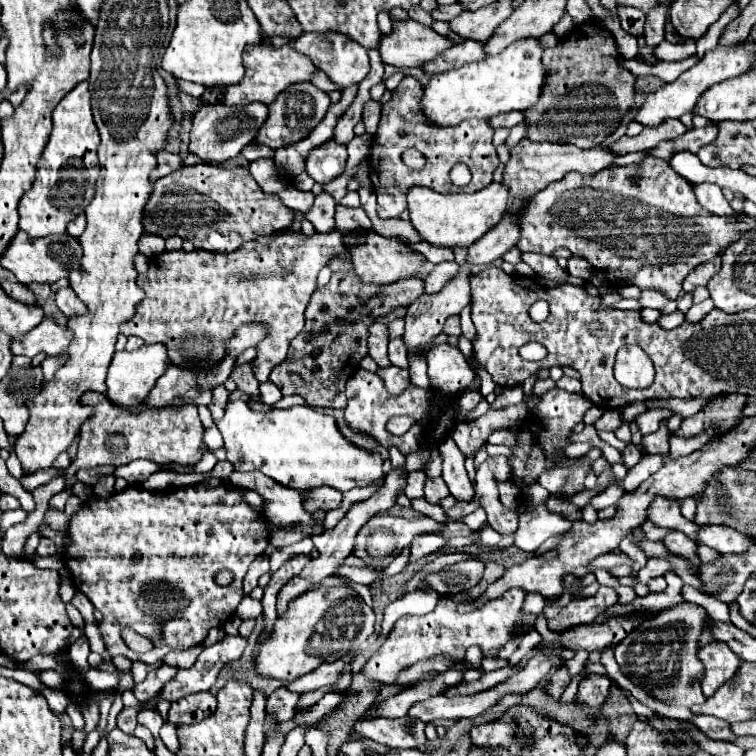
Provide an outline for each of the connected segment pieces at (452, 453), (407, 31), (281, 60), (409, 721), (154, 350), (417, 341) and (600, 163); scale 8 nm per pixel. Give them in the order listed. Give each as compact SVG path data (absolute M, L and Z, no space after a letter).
M450 436L440 442L438 450L442 454L442 478L448 484L450 494L458 500L470 500L474 496L474 488L464 468L464 454Z
M416 20L394 22L392 34L382 36L380 54L384 64L392 64L398 68L422 66L424 62L434 60L438 54L456 46L448 36L438 34L432 28L418 24Z
M292 42L284 44L282 48L270 48L266 44L246 46L246 50L242 54L242 60L244 60L246 74L240 82L226 88L226 94L224 94L224 104L226 106L246 106L250 102L270 104L270 102L274 102L274 98L282 90L286 90L288 86L298 84L298 82L310 82L312 74L318 72L318 68L310 62L310 58L306 58L304 54L294 50Z
M376 718L354 726L358 736L372 738L393 749L423 748L427 738L426 724L414 718Z
M144 344L142 348L134 350L134 352L116 352L108 370L108 378L106 378L106 386L108 386L108 398L114 404L120 406L138 406L146 394L154 388L154 382L166 372L166 346L162 344Z
M464 268L460 272L460 276L450 282L442 292L438 294L422 294L422 298L414 300L412 306L406 306L406 328L402 334L404 346L408 350L408 354L416 354L416 352L424 352L426 348L430 348L432 340L442 332L442 326L446 322L446 318L450 318L452 314L460 314L460 310L470 302L470 288L468 288L468 270Z
M522 138L516 146L510 148L510 160L504 170L504 184L510 188L510 198L516 196L534 196L538 190L544 190L548 184L560 180L566 172L578 174L598 174L604 168L610 168L618 154L610 154L608 146L580 150L574 144L554 144L554 142L532 142Z

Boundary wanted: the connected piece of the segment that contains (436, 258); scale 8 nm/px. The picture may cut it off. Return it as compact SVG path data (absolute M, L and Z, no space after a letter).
M399 237L401 242L410 244L412 248L418 250L418 252L424 254L426 259L433 264L439 264L442 262L453 262L455 260L454 252L452 249L443 247L433 247L427 242L421 241L416 244L412 244L407 238Z

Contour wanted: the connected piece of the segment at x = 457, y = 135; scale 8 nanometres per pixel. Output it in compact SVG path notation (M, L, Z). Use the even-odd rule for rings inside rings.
M406 76L398 84L398 88L392 90L392 98L382 106L380 124L378 124L376 134L372 136L368 166L370 166L372 186L378 196L380 218L400 218L400 214L406 208L406 194L410 190L410 184L428 186L442 194L476 192L492 182L492 174L500 164L496 146L492 144L494 128L490 126L488 120L474 118L470 122L462 122L458 126L442 126L442 130L438 130L438 126L426 126L426 122L418 118L418 98L422 98L422 84L414 76ZM410 146L418 148L424 154L426 166L422 170L410 170L408 166L402 164L400 154ZM456 162L468 164L472 172L472 180L464 188L454 186L448 178L448 172Z

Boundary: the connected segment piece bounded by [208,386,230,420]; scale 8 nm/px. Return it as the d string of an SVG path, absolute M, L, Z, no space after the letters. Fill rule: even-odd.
M218 386L214 388L214 394L212 394L212 404L208 404L210 412L212 412L212 418L222 418L222 410L226 406L226 400L228 400L228 390L224 386Z

